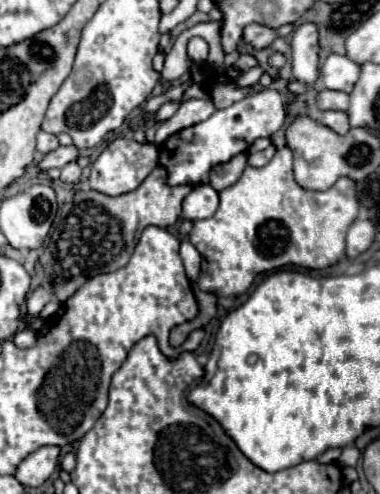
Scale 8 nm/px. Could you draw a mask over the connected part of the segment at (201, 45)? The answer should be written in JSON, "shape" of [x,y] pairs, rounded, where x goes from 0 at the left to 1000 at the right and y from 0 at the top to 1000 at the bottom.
{"shape":[[[529,75],[524,79],[503,79],[497,91],[492,91],[492,107],[497,107],[503,123],[539,123],[545,119],[545,103],[550,103],[550,91]]]}

